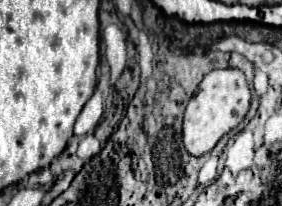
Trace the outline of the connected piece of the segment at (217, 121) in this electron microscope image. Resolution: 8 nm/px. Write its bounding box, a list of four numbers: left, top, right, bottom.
[184,68,250,156]

